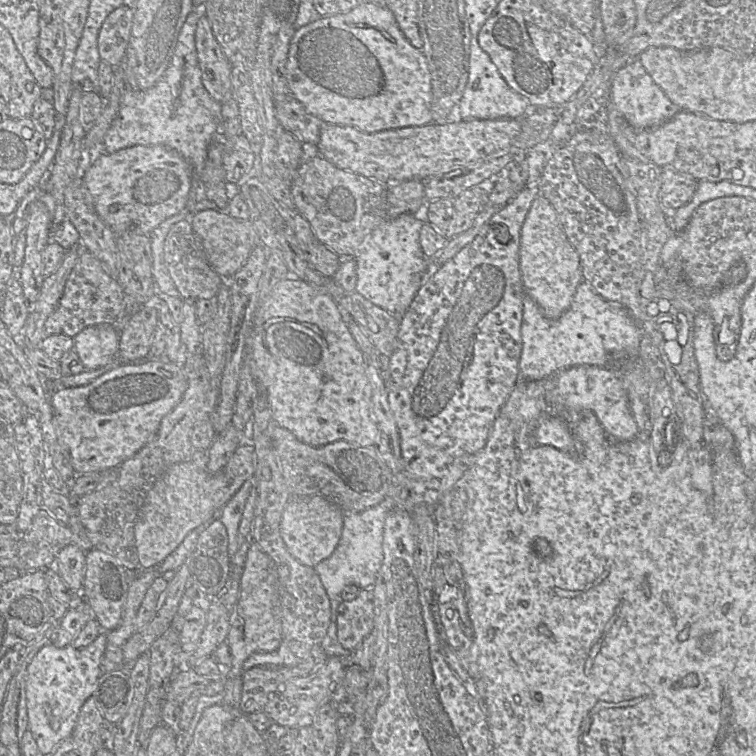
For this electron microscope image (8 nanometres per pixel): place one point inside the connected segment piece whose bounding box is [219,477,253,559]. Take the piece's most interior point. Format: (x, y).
(231, 514)

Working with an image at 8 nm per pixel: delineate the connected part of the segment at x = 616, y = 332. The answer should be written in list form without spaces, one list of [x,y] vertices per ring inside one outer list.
[[[586,280],[580,282],[570,307],[556,320],[546,318],[537,303],[525,294],[521,336],[519,366],[520,380],[524,381],[541,380],[573,366],[617,366],[639,357],[638,324],[622,304],[605,300]]]

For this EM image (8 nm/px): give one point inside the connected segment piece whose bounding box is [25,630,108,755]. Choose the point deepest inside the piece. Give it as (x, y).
(59, 680)

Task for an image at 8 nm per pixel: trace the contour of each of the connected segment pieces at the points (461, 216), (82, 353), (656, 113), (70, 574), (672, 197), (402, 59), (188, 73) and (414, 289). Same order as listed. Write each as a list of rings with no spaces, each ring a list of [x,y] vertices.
[[[487,179],[474,187],[470,187],[453,199],[455,217],[449,230],[443,233],[445,237],[452,239],[471,227],[473,221],[487,203],[490,189],[494,188],[492,180]]]
[[[109,325],[89,326],[73,337],[75,351],[85,370],[93,370],[117,359],[119,331]]]
[[[638,59],[631,60],[614,74],[610,89],[610,106],[619,111],[636,129],[656,128],[680,110],[654,82]]]
[[[74,544],[62,548],[54,568],[71,589],[82,591],[86,571],[86,554],[82,548]]]
[[[672,167],[662,168],[660,201],[664,210],[674,211],[693,196],[699,181]]]
[[[362,1],[348,12],[337,12],[298,27],[291,39],[286,78],[293,97],[307,112],[325,123],[352,126],[366,133],[422,126],[434,121],[430,108],[431,85],[423,54],[400,30],[393,13]]]
[[[204,3],[193,5],[180,29],[173,57],[162,78],[149,89],[134,90],[126,87],[123,91],[117,116],[103,140],[103,149],[107,153],[136,145],[165,146],[178,152],[191,166],[191,188],[187,205],[149,233],[154,283],[159,292],[179,297],[183,301],[185,299],[172,280],[164,260],[164,242],[170,228],[181,220],[190,221],[193,205],[206,198],[200,173],[207,159],[209,143],[214,135],[221,131],[222,122],[220,102],[212,98],[202,84],[195,48],[195,30],[198,20],[205,15]]]
[[[426,200],[417,214],[403,214],[386,220],[377,227],[364,241],[360,251],[353,257],[357,262],[357,284],[355,291],[373,304],[383,308],[395,317],[402,319],[409,309],[419,289],[429,280],[429,257],[420,245],[420,231],[426,220]]]

